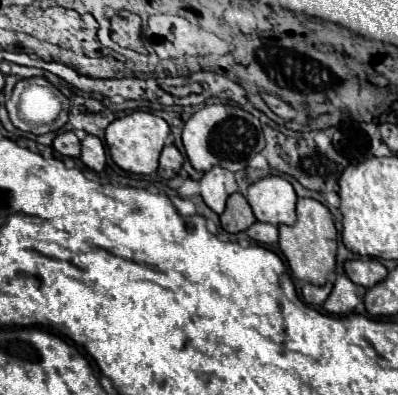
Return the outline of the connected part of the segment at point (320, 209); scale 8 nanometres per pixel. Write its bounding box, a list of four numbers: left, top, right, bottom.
[279,199,337,285]

